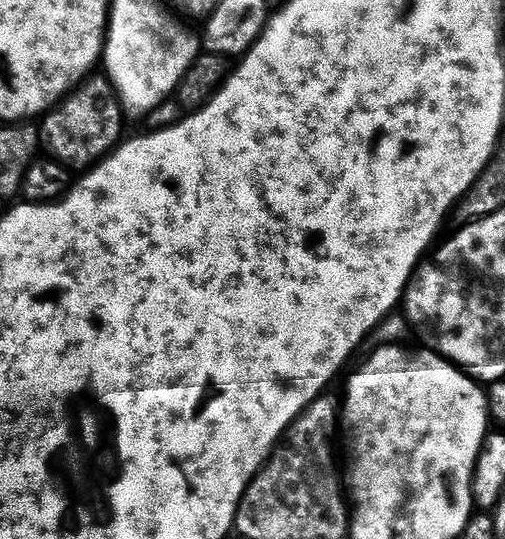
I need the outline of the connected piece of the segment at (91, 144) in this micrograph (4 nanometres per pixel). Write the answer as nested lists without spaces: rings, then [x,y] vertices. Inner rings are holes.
[[[89,78],[75,88],[55,109],[42,119],[42,143],[57,159],[57,164],[88,169],[105,158],[121,142],[125,112],[112,80]],[[44,122],[44,123],[43,123]],[[60,162],[60,163],[59,163]]]

